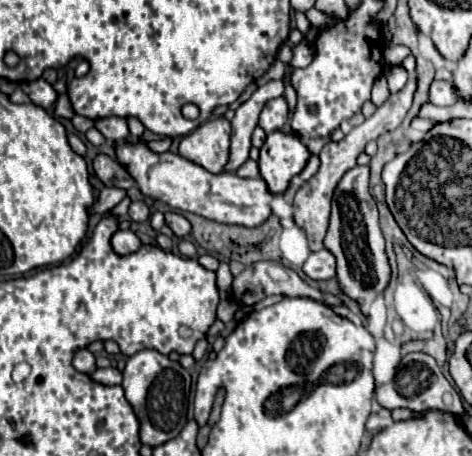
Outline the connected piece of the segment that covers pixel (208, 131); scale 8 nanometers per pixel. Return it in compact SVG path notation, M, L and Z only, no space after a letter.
M209 119L181 139L179 153L209 173L225 173L225 165L229 163L229 135L231 123L227 119Z

